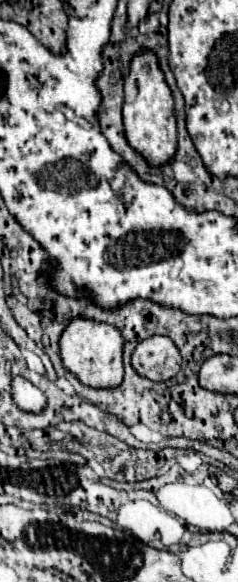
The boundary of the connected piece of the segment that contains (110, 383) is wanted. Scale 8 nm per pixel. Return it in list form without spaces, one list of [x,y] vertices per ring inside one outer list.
[[[74,319],[60,339],[60,357],[64,369],[70,371],[82,385],[92,389],[116,389],[122,383],[122,335],[116,327],[94,323],[88,319]]]

